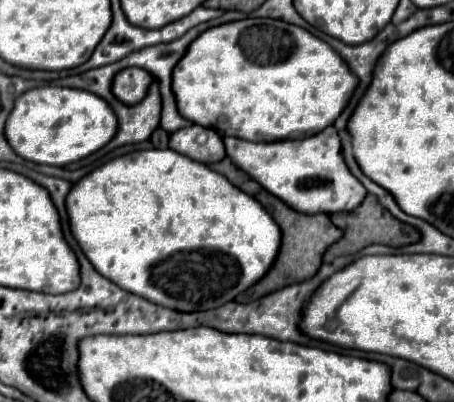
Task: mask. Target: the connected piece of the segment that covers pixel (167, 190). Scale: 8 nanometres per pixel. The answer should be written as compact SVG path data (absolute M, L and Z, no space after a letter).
M172 149L138 151L138 153L130 153L130 155L116 157L116 159L108 161L106 165L94 169L86 177L82 177L82 181L74 183L72 191L66 197L66 209L68 209L68 215L70 215L72 235L80 243L80 247L82 247L84 255L90 259L90 263L98 269L98 273L102 273L106 279L114 281L120 289L126 289L130 293L146 297L148 301L154 301L156 305L164 305L168 309L182 311L182 313L208 311L208 309L222 307L224 303L230 303L234 297L238 297L248 287L258 283L270 271L272 263L278 257L280 243L282 243L280 227L274 223L274 219L266 213L266 209L254 197L250 197L248 193L234 187L226 177L222 177L220 173L208 169L204 163L192 161L192 159L188 159L188 157L180 155L180 153L174 153Z

